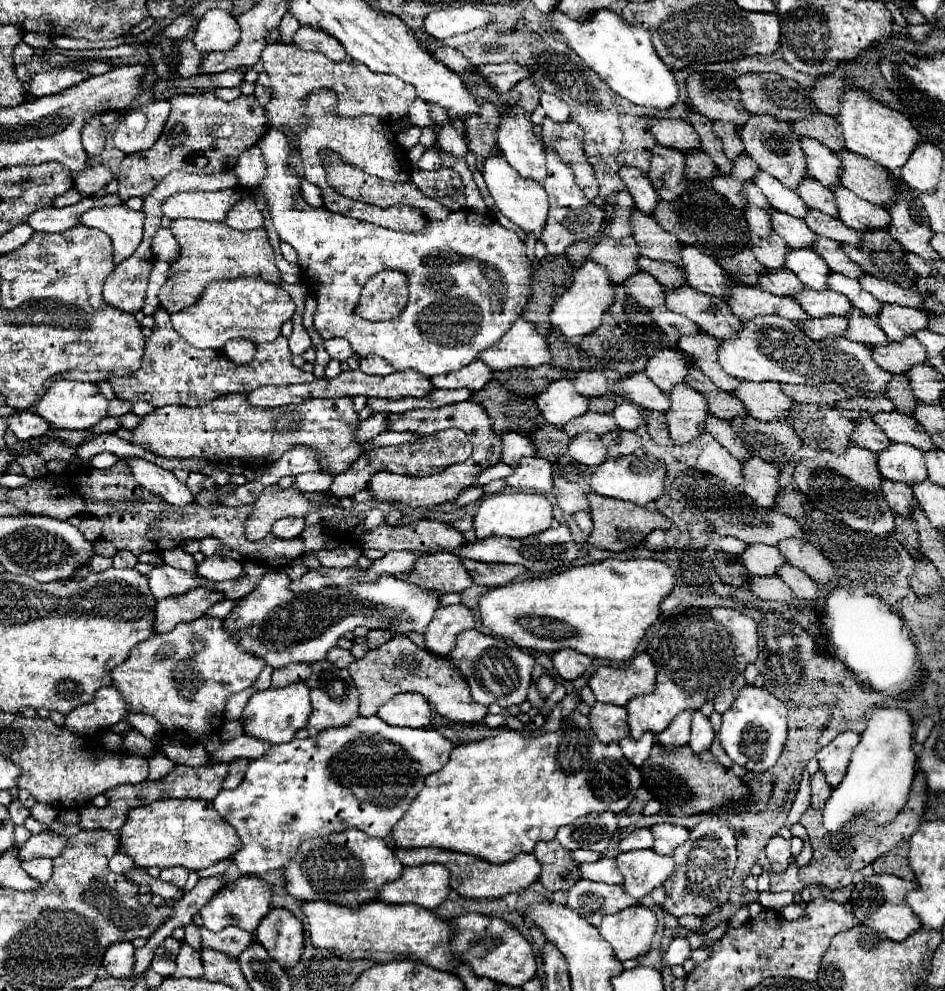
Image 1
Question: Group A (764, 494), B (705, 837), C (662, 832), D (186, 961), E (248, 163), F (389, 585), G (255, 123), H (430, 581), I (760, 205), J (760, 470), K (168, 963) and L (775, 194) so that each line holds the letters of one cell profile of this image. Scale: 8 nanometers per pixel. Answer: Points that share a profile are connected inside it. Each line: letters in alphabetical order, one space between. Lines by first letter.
A J
B
C
D
E
F
G
H
I
K
L

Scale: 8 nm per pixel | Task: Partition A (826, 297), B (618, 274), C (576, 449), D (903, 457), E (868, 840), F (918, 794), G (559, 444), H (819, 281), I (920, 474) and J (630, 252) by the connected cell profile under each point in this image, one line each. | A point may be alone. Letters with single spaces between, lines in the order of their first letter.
A
B J
C
D I
E F
G
H

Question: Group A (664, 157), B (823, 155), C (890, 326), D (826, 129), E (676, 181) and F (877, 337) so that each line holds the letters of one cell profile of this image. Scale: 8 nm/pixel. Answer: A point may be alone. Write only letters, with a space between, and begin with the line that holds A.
A E
B
C
D
F

